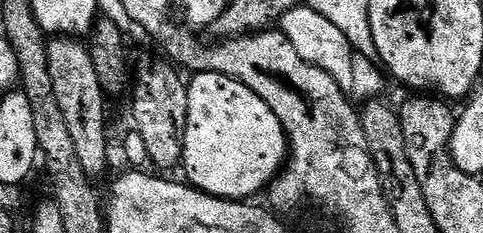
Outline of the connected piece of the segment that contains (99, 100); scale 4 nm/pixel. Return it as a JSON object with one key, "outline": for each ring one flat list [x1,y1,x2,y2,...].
{"outline":[[53,37,48,44,47,67,51,69,51,85,55,85,59,109,63,109,63,117,75,141,75,150,83,169,90,177,98,177,109,167,109,131,105,128,107,96,99,85,91,53,88,46,77,37]]}

